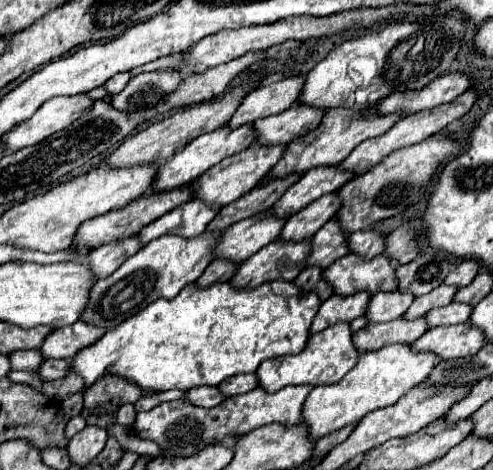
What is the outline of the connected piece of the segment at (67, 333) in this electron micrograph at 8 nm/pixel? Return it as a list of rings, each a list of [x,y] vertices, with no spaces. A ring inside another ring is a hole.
[[[76,321],[68,327],[54,329],[46,337],[46,343],[42,343],[40,351],[44,359],[72,359],[76,351],[92,345],[102,335],[104,335],[104,329],[86,325],[84,321]]]

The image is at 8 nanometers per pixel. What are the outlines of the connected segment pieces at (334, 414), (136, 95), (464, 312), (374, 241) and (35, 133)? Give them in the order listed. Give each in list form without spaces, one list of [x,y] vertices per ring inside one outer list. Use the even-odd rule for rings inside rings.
[[[400,343],[382,347],[378,351],[362,353],[358,363],[352,367],[352,371],[344,375],[340,383],[313,388],[304,401],[300,425],[304,425],[308,429],[308,437],[316,441],[346,425],[358,423],[370,411],[394,405],[406,391],[420,385],[438,361],[440,359],[434,353],[412,353],[410,345]]]
[[[180,69],[140,73],[130,79],[124,91],[110,97],[110,105],[116,111],[126,113],[144,111],[144,107],[156,107],[166,95],[174,93],[174,89],[178,89],[182,81],[184,73]]]
[[[450,303],[446,307],[438,307],[430,311],[424,319],[428,323],[428,329],[440,327],[440,325],[456,325],[456,323],[466,323],[470,317],[472,307],[466,303]]]
[[[356,231],[348,235],[348,249],[350,253],[356,253],[362,259],[370,261],[384,251],[384,237],[380,237],[376,231]]]
[[[86,93],[76,95],[76,97],[54,97],[46,101],[32,115],[28,123],[22,123],[14,127],[12,131],[8,131],[2,137],[2,143],[8,147],[8,151],[18,151],[22,147],[36,145],[38,141],[44,141],[52,133],[58,133],[70,127],[70,123],[74,123],[86,111],[90,111],[92,105],[94,101]]]

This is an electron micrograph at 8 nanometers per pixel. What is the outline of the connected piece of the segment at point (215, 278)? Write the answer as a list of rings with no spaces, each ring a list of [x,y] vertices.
[[[214,259],[208,267],[206,267],[206,271],[198,277],[198,281],[196,281],[196,285],[200,287],[200,289],[206,289],[206,287],[210,287],[210,285],[214,285],[214,283],[224,283],[224,281],[230,281],[230,277],[234,275],[234,271],[236,271],[236,263],[230,263],[230,261],[222,261],[222,259]]]

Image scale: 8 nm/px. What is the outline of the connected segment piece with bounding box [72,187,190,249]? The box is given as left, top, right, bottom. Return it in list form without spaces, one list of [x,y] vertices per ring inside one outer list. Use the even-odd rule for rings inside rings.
[[[180,187],[180,189],[174,189],[174,191],[166,191],[166,193],[154,193],[154,195],[138,197],[138,199],[134,199],[134,203],[126,205],[124,209],[116,209],[116,211],[110,211],[110,213],[106,213],[102,217],[94,217],[94,219],[82,223],[82,227],[78,227],[78,235],[74,235],[72,247],[76,247],[76,249],[80,249],[80,247],[96,249],[96,247],[102,247],[106,243],[114,243],[114,241],[132,237],[144,227],[144,223],[150,223],[150,221],[162,217],[164,213],[168,213],[174,207],[186,203],[188,199],[190,199],[190,189],[188,187]]]

